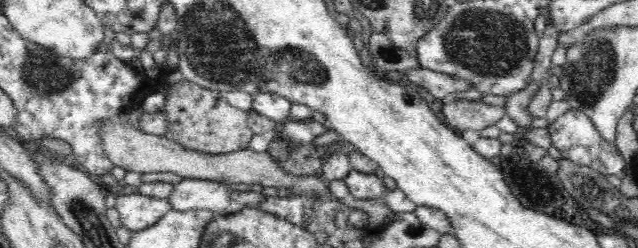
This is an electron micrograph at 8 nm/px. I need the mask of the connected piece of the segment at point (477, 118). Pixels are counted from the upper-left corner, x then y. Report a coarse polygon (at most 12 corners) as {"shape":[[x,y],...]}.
{"shape":[[445,101],[443,120],[459,133],[483,130],[503,118],[501,105]]}

